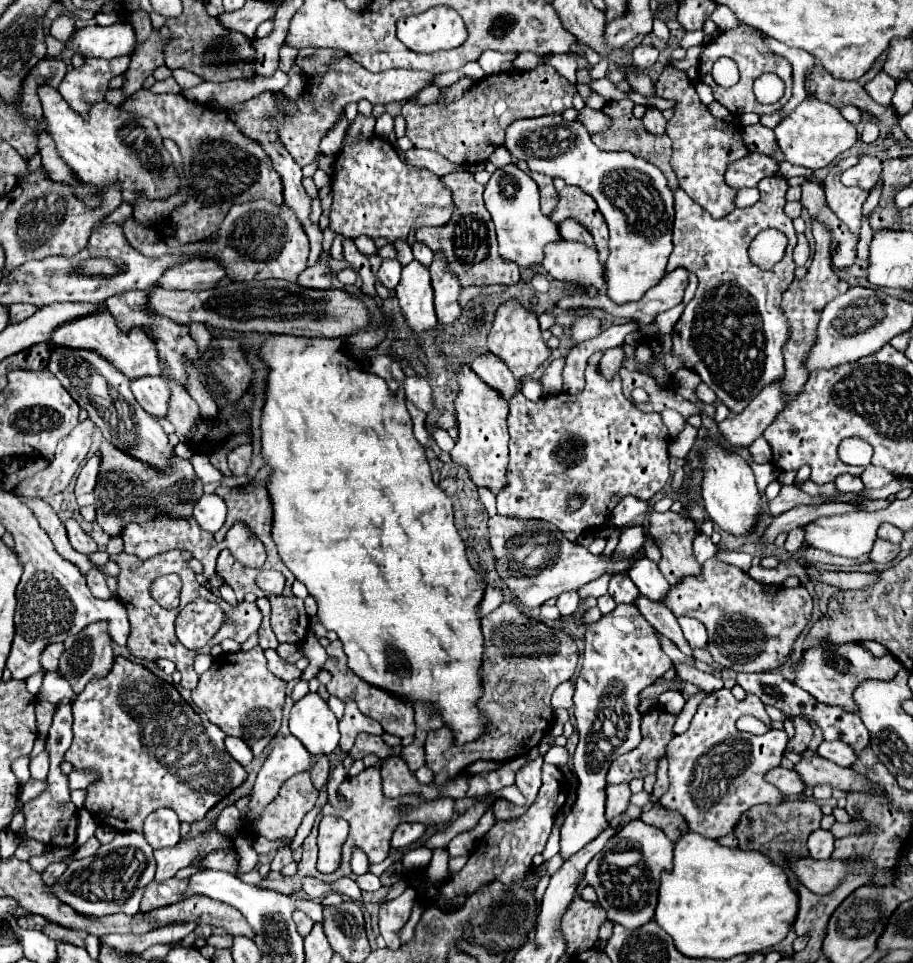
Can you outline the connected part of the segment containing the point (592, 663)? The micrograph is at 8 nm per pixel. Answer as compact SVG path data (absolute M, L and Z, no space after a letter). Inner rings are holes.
M620 604L610 614L586 628L586 648L574 692L574 716L578 728L578 748L574 752L574 772L578 778L578 798L560 830L560 854L570 858L608 828L604 818L606 772L610 764L634 750L640 740L640 692L654 684L672 660L662 652L654 628L642 618L636 606Z

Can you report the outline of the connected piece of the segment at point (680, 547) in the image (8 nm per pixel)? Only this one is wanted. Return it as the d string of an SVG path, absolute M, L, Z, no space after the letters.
M650 512L650 532L662 540L662 560L658 564L664 578L674 586L686 576L698 576L702 566L692 554L692 540L696 536L696 524L693 520L682 520L674 512Z

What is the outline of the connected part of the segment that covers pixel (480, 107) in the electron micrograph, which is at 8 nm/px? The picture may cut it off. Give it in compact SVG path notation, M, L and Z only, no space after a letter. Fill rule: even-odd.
M538 64L538 68L532 70L506 70L500 74L490 74L478 82L470 90L464 92L462 98L454 100L448 106L442 104L416 104L414 100L406 102L402 106L402 116L406 120L406 136L416 148L426 148L440 152L446 156L450 162L458 164L482 164L490 158L492 150L502 144L502 136L506 126L510 122L520 120L520 118L536 118L536 116L546 116L546 114L562 114L566 108L572 108L572 98L576 94L576 86L572 86L562 74L558 74L550 64Z

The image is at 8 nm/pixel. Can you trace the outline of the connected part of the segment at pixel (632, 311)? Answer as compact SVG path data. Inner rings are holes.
M676 268L674 272L666 274L666 276L660 280L658 286L650 288L650 290L648 290L638 302L614 304L614 302L602 292L602 294L598 294L598 296L590 296L590 294L588 294L588 296L586 296L586 294L568 296L568 298L562 298L557 304L560 308L600 308L600 310L606 310L606 312L612 314L612 316L620 316L620 318L634 320L634 322L638 322L638 326L644 330L646 326L650 326L650 324L654 322L656 314L660 314L660 312L664 312L664 310L668 310L668 308L674 308L676 304L682 302L682 296L684 296L686 286L688 286L688 270L684 270L684 268Z

